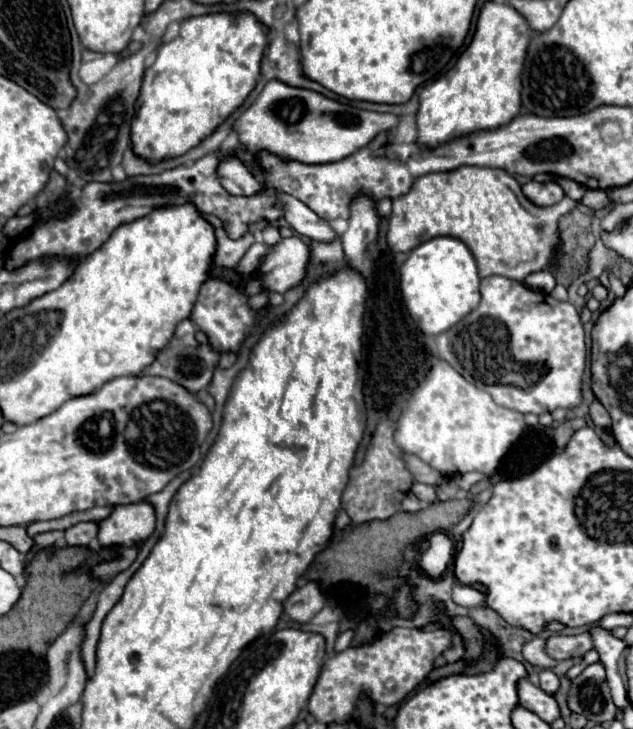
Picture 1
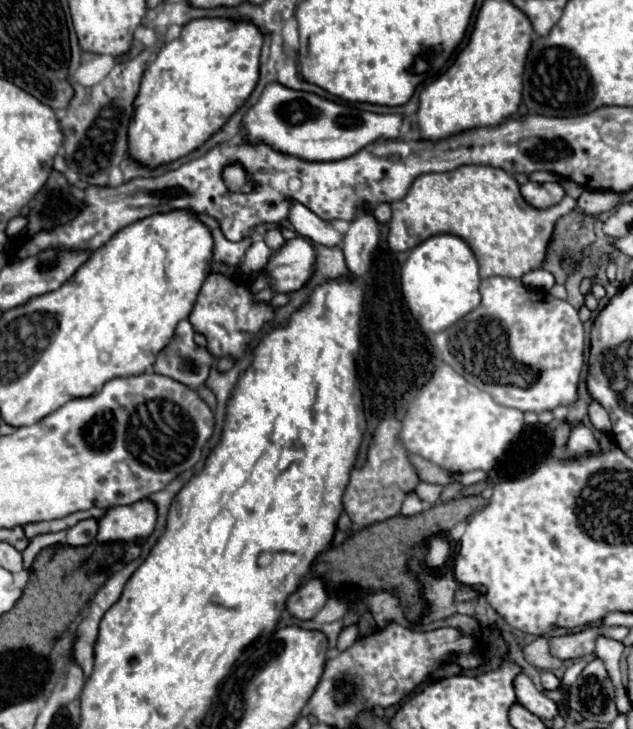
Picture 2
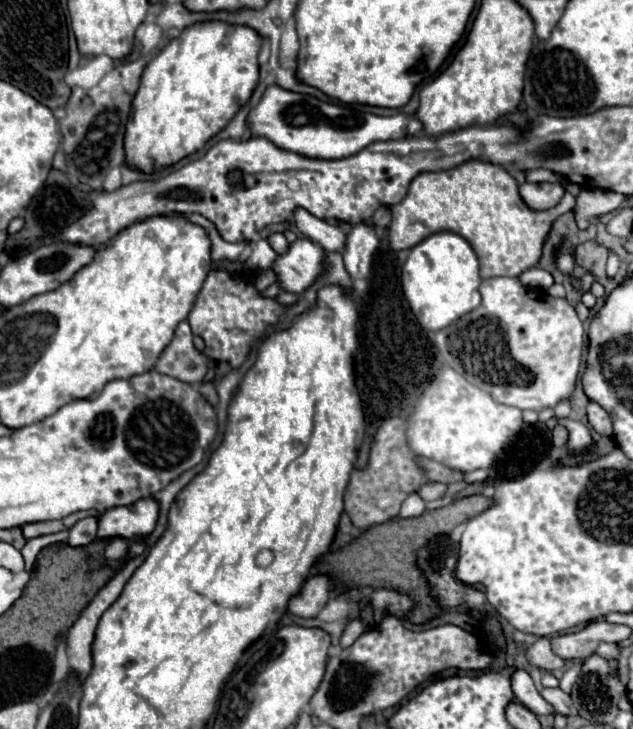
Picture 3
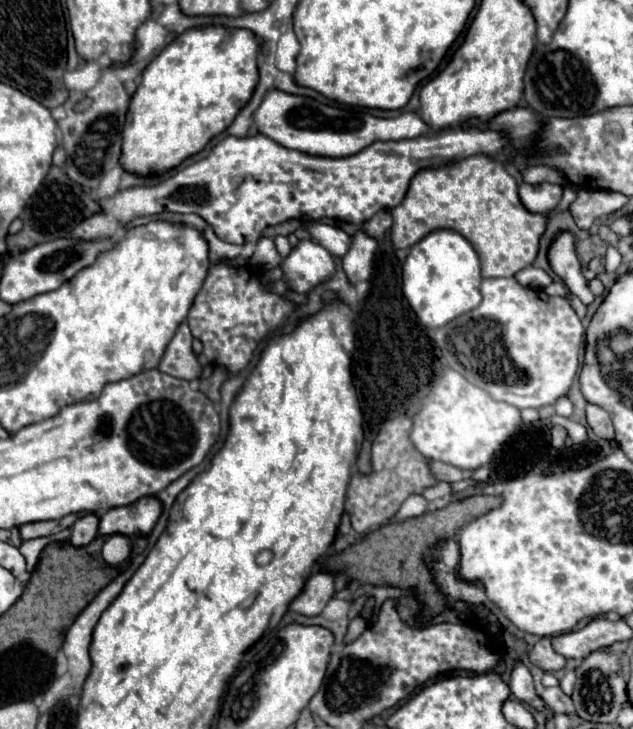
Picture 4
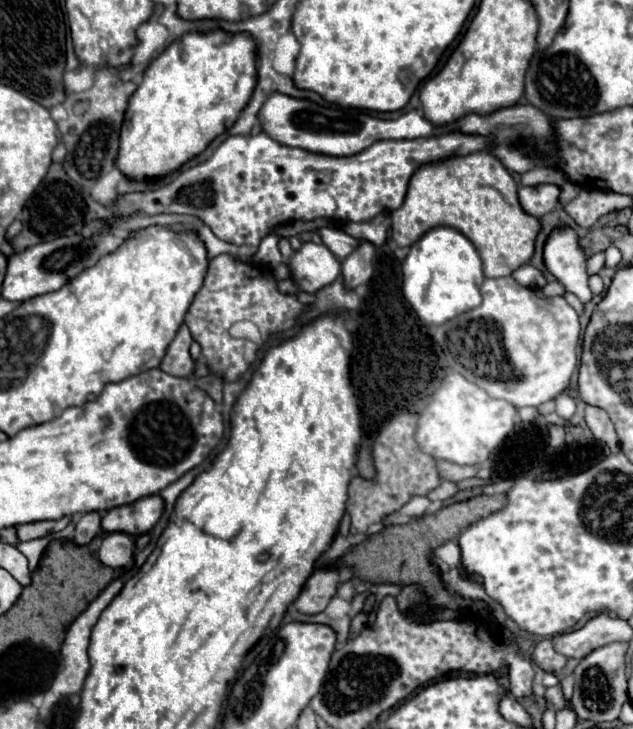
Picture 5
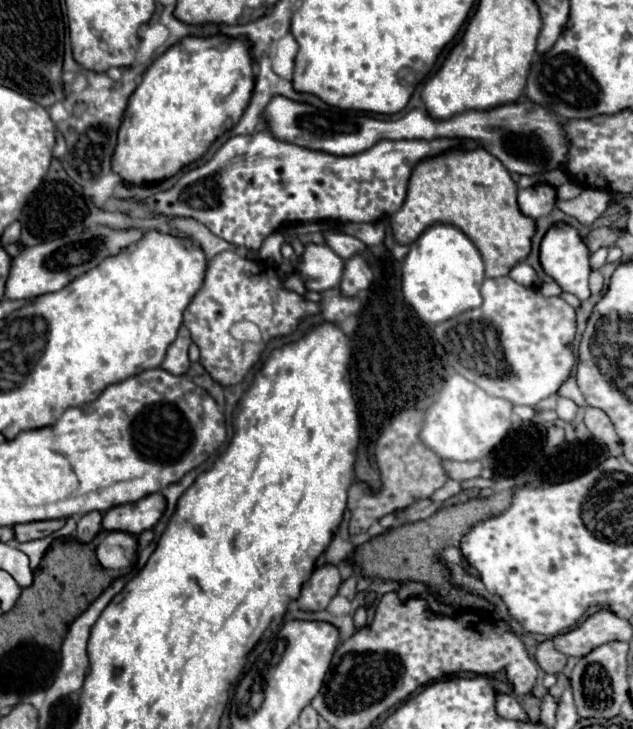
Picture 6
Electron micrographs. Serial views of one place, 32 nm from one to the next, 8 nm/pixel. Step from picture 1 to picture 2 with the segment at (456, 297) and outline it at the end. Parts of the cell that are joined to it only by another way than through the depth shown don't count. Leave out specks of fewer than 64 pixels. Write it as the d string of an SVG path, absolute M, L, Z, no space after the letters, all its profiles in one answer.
M436 234L410 250L402 266L402 294L424 332L440 332L452 326L480 304L478 262L470 246L454 234Z

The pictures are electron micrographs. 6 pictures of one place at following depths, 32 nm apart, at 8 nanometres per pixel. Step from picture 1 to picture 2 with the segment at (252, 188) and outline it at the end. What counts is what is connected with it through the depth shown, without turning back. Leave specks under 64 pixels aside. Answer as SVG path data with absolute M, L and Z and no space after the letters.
M228 166L224 170L224 182L234 192L250 192L252 190L252 184L248 182L246 172L240 166Z

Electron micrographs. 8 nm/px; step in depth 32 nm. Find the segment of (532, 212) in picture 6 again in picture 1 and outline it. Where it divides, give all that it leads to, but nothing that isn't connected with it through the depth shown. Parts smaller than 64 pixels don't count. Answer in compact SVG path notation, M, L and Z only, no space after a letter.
M530 180L528 184L522 186L524 196L536 204L536 206L552 206L564 198L564 190L556 182L534 182Z

